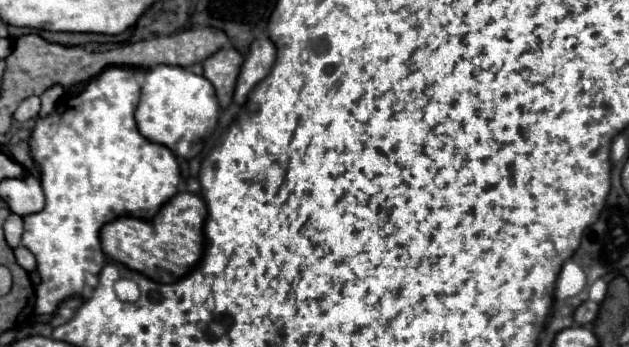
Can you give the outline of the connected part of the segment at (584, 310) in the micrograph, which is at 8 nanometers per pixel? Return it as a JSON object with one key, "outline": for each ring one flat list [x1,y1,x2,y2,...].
{"outline":[[584,301,584,303,580,303,576,307,576,311,574,311,574,321,578,325,590,325,594,321,596,313,598,313,598,307,600,305,596,301]]}

